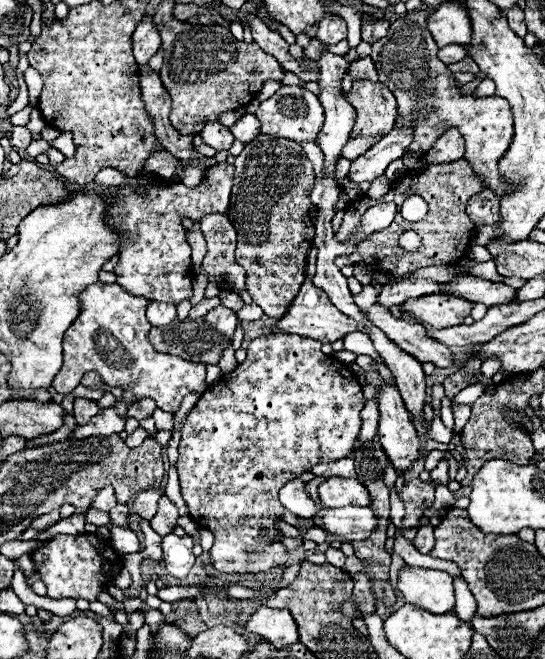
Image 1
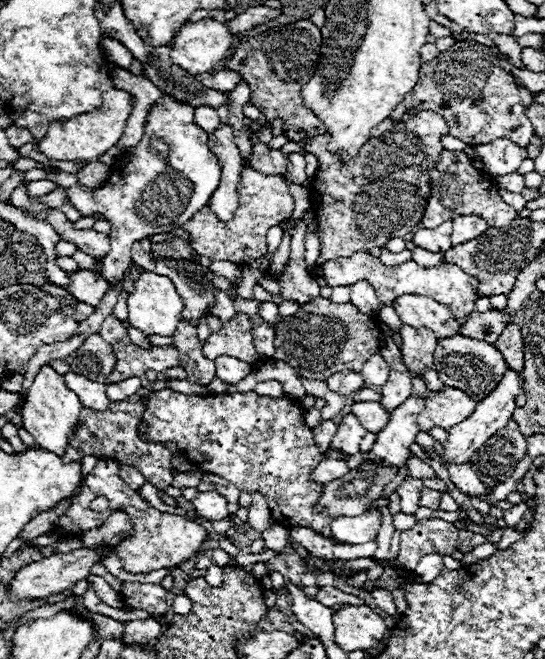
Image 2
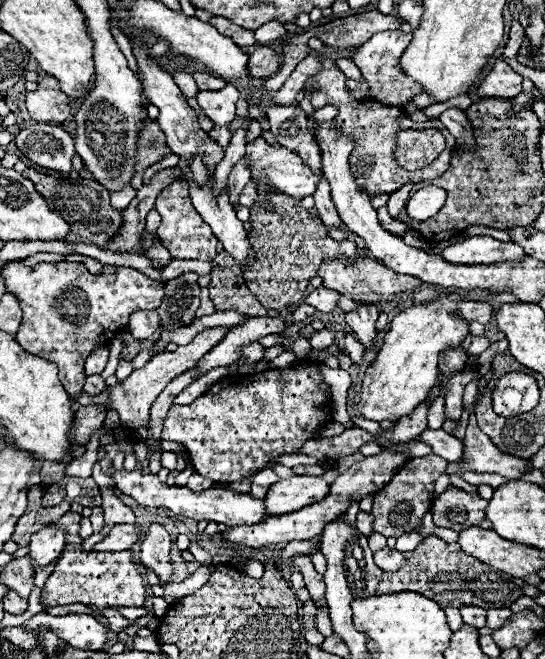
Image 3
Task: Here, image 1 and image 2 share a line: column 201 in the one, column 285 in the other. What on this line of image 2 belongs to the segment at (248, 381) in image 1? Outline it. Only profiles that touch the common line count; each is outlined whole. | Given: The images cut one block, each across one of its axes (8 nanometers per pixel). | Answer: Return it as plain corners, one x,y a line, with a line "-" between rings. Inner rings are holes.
172,390
152,392
146,412
142,416
140,438
150,442
174,442
192,462
204,472
218,474
230,482
234,482
240,490
254,492
260,490
266,496
272,518
284,528
292,526
312,526
326,536
330,536
332,518
324,514
314,514
312,506
318,502
322,486
310,482
312,470
322,462
322,454
314,442
312,430
304,424
304,416
300,412
300,404
288,396
270,398
258,396
254,392
248,394
226,394
226,396
184,396

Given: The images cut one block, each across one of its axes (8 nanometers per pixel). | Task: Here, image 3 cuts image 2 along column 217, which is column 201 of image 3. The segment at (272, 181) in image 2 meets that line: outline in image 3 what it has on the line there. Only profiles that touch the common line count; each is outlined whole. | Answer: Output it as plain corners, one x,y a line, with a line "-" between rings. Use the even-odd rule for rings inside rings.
185,180
173,182
164,189
155,201
154,208
162,216
162,224
158,228
158,236
162,244
170,250
174,258
190,258
190,260
206,260
212,262
216,256
216,236
210,226
200,218
190,202
189,185

